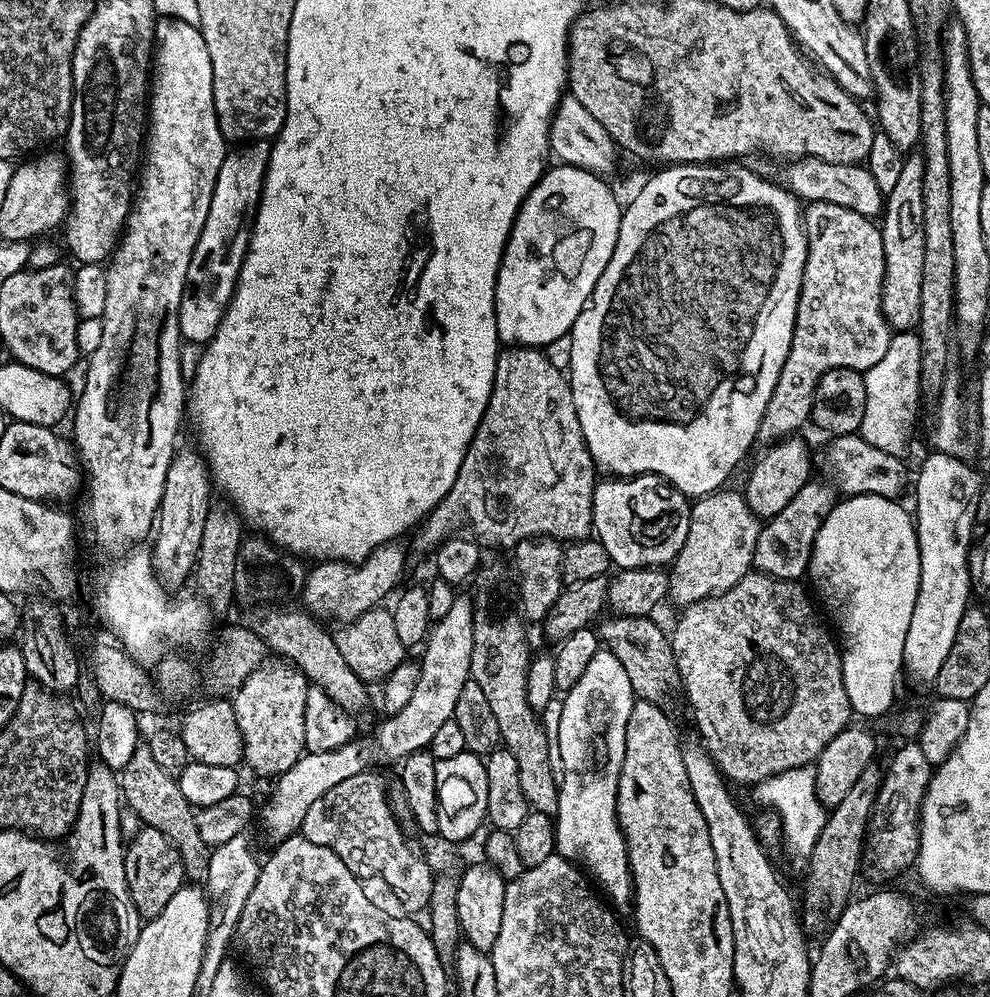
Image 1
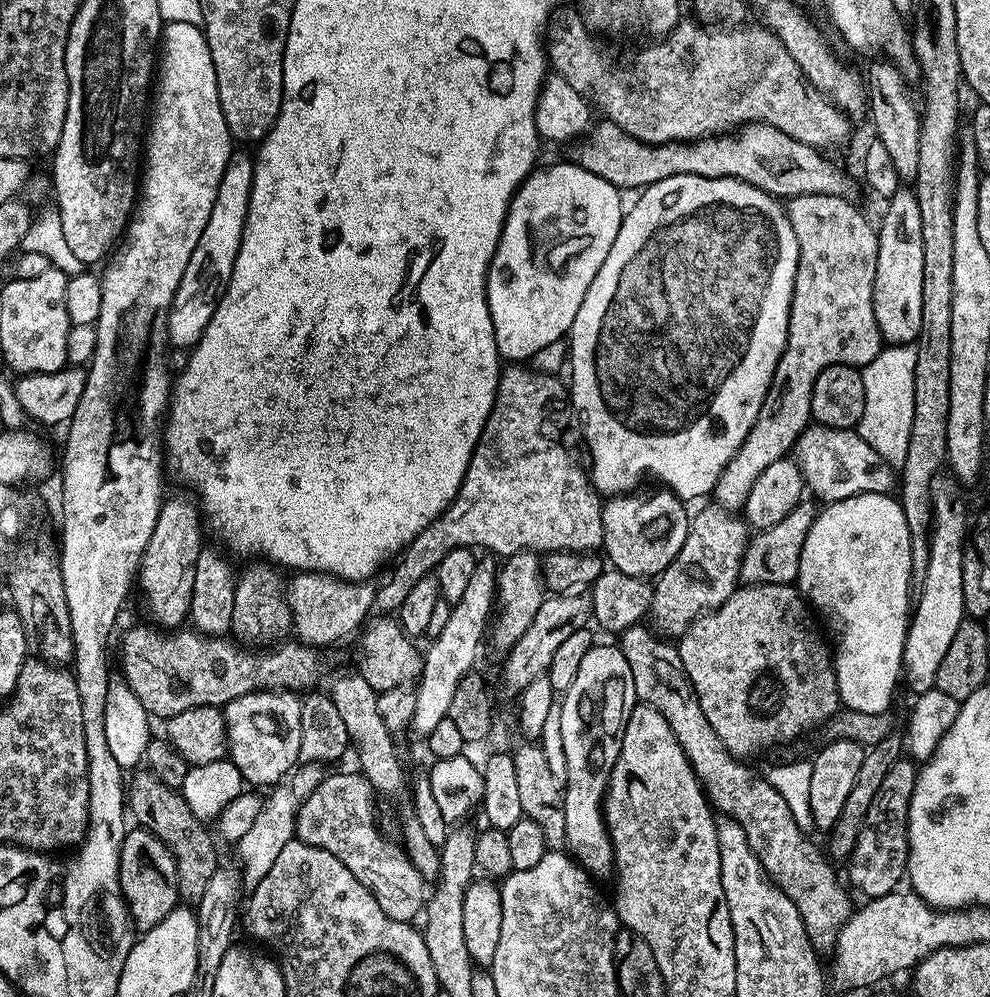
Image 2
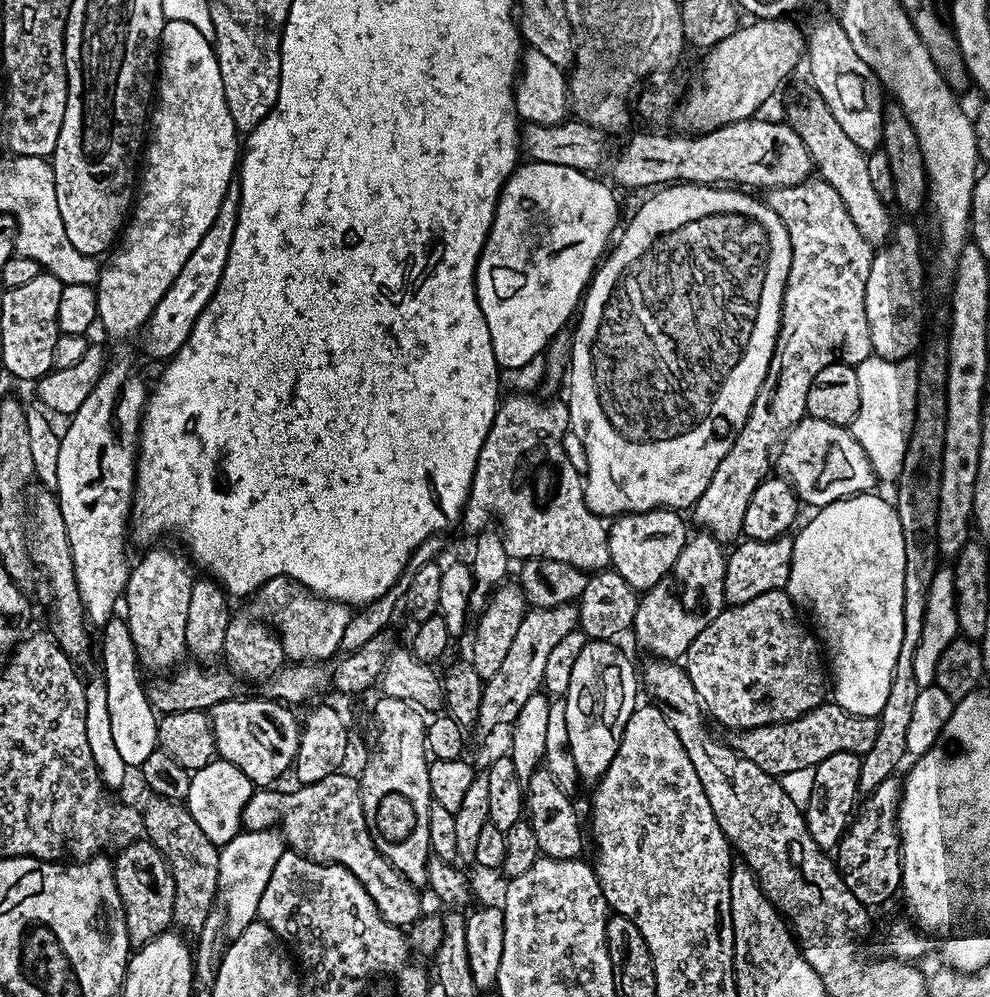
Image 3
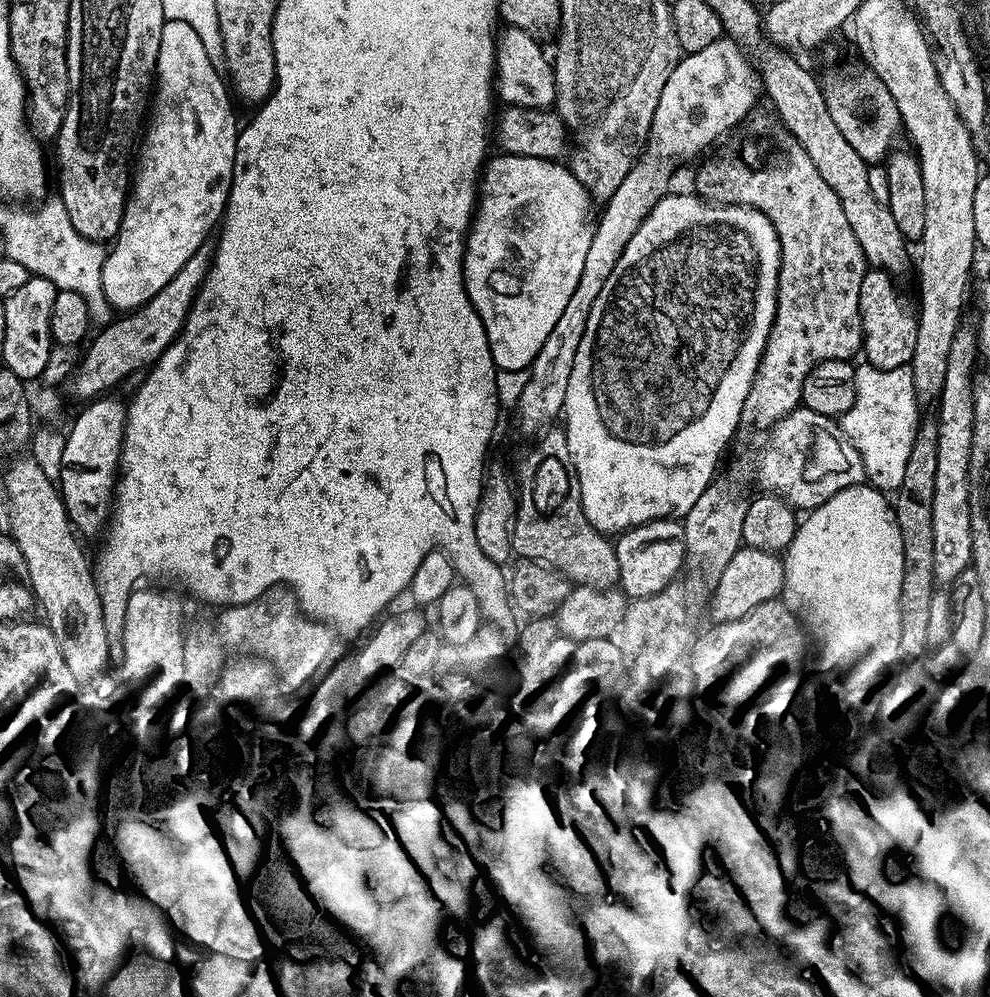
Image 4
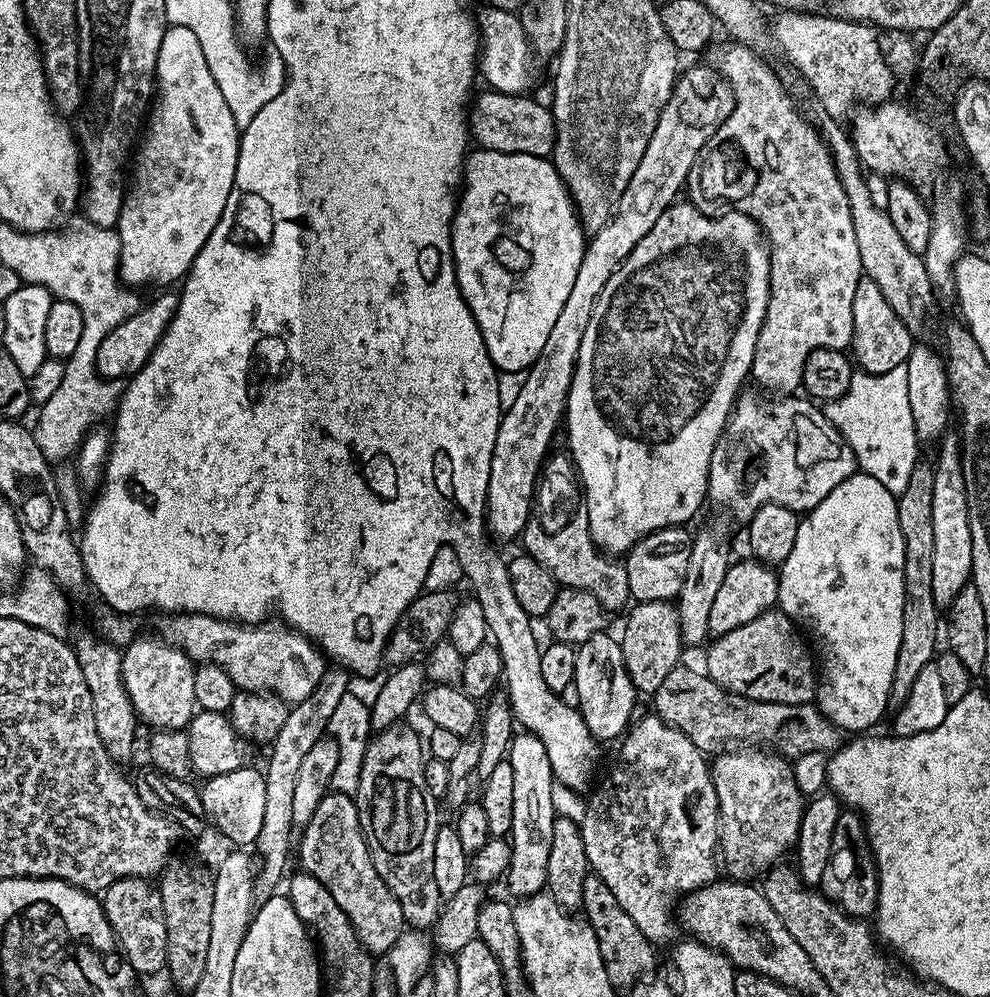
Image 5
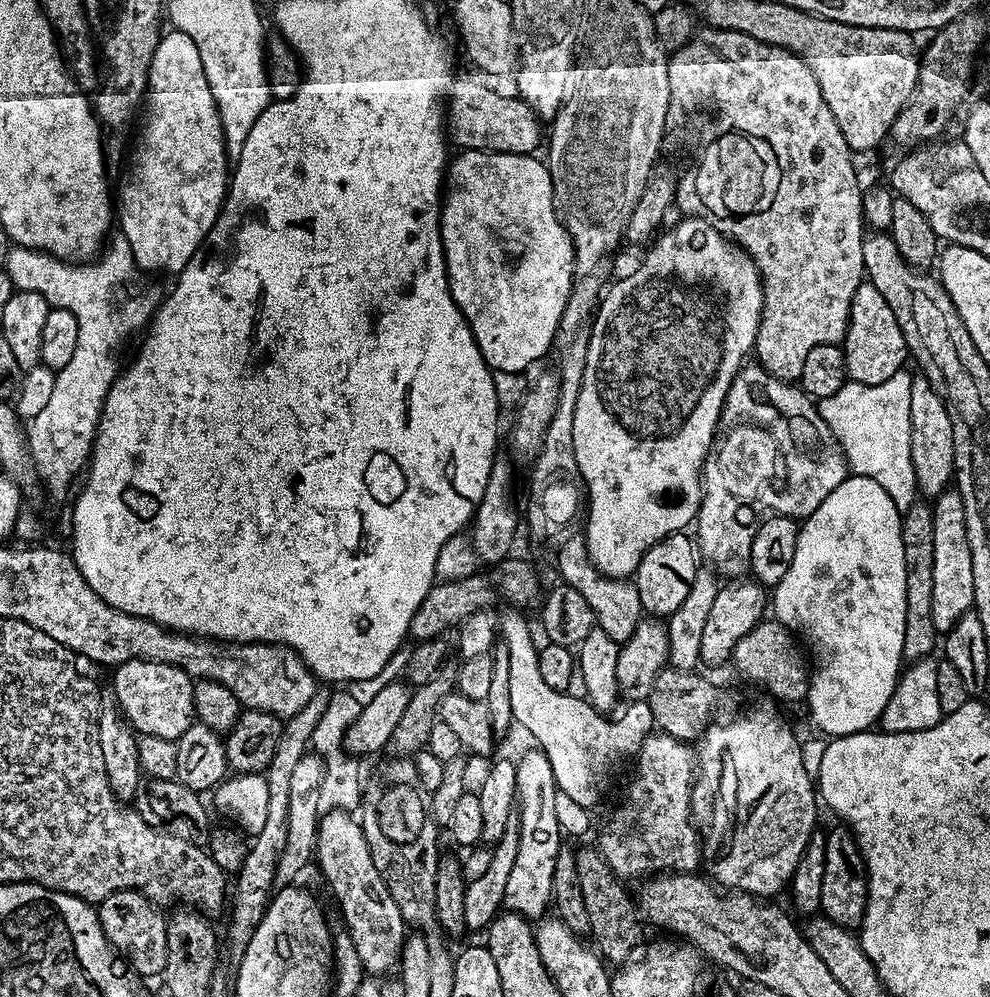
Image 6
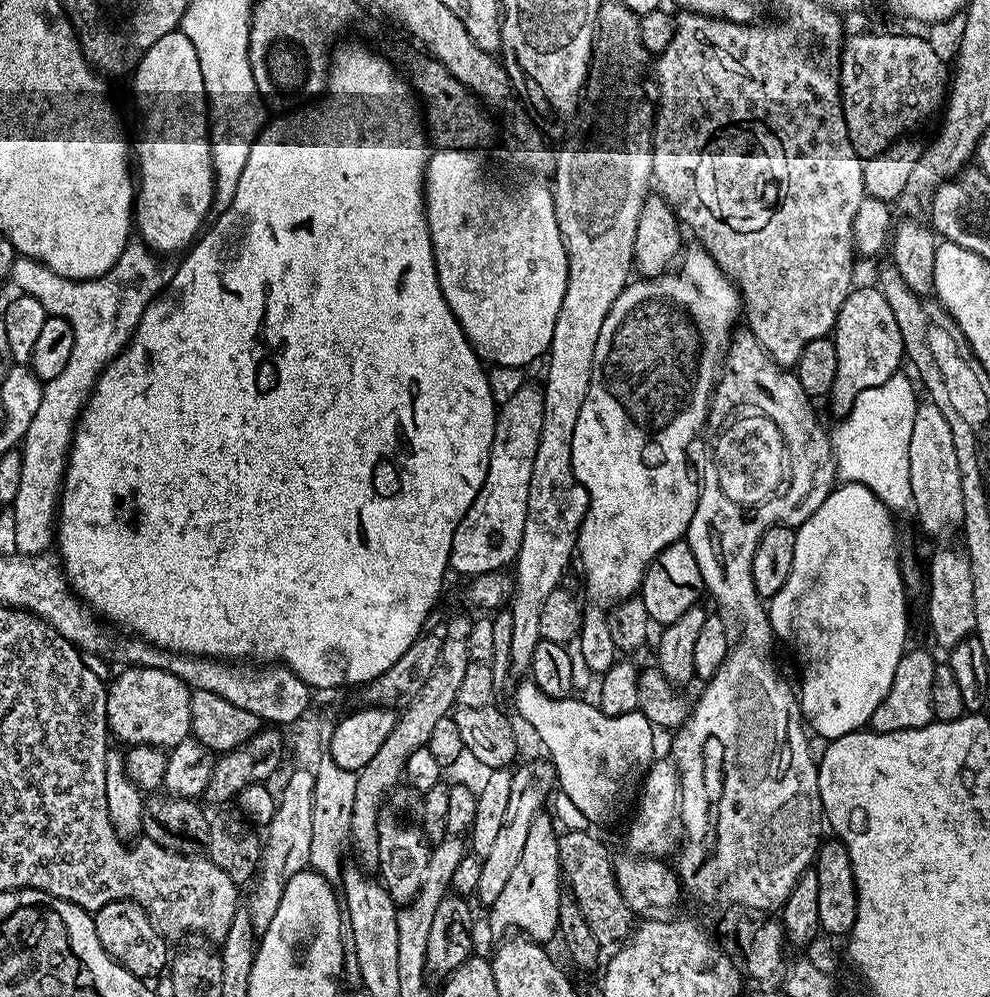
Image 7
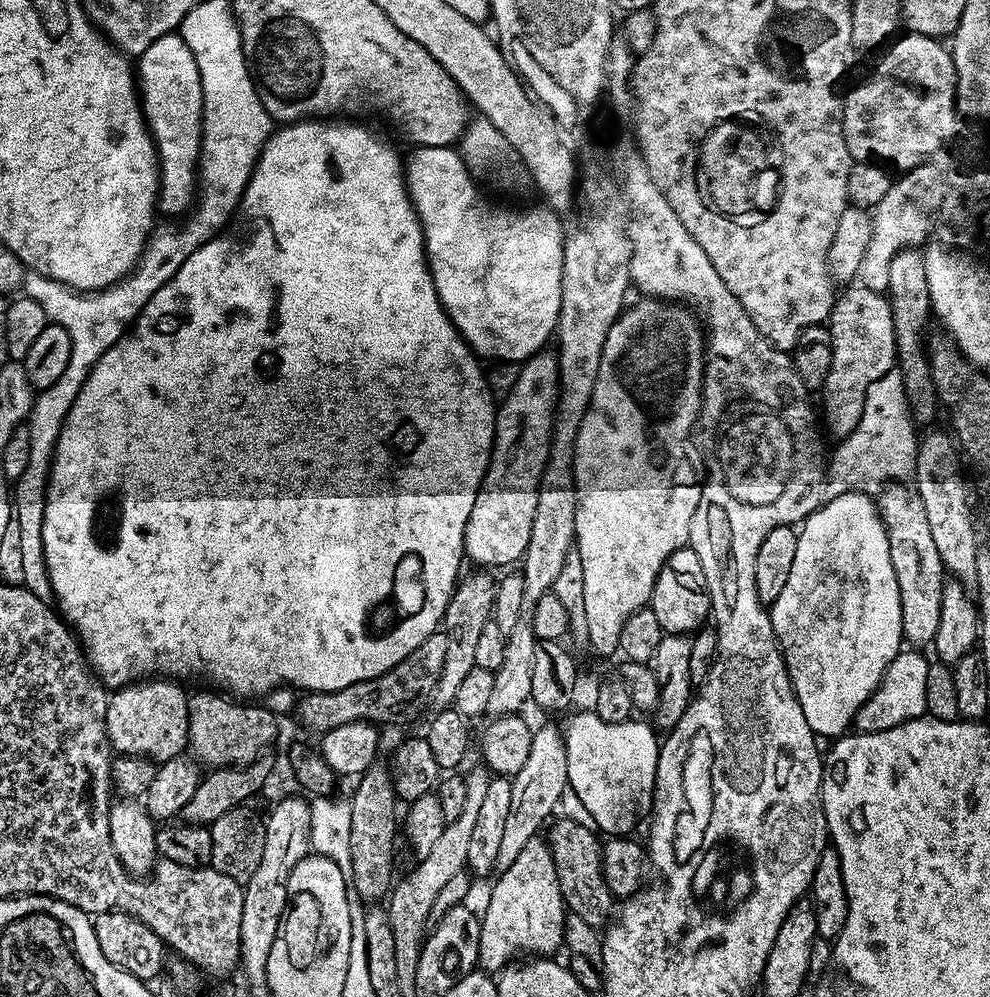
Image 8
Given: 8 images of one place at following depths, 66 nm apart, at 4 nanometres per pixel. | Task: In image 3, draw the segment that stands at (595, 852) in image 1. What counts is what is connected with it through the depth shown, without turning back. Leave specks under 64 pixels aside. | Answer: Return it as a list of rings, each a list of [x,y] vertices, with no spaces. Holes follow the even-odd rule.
[[[589,640],[586,646],[582,646],[582,654],[578,654],[578,659],[574,661],[574,674],[570,674],[570,686],[568,687],[568,695],[563,697],[564,704],[564,732],[568,735],[568,752],[572,755],[572,764],[576,767],[576,772],[584,780],[595,782],[606,774],[606,770],[610,766],[610,762],[614,762],[614,754],[618,754],[618,746],[622,742],[622,734],[626,730],[626,722],[630,722],[630,714],[638,707],[638,699],[636,700],[636,684],[638,688],[638,668],[632,665],[632,660],[617,645],[610,640]]]

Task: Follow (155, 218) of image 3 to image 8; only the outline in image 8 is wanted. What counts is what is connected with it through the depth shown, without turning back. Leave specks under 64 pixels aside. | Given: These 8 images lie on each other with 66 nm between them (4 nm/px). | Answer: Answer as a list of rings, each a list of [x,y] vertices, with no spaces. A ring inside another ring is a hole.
[[[168,32],[158,42],[150,42],[138,57],[134,68],[138,77],[140,106],[144,109],[144,123],[156,144],[160,159],[160,194],[158,208],[168,216],[183,217],[193,207],[198,196],[198,161],[202,142],[204,95],[198,62],[176,33]]]

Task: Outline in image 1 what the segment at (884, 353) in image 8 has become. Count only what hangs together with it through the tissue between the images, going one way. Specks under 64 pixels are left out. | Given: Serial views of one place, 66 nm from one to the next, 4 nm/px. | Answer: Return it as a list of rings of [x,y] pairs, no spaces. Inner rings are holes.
[[[920,154],[905,155],[894,190],[886,194],[880,237],[884,247],[884,286],[882,312],[888,327],[896,332],[913,331],[920,323],[922,310],[922,250],[926,234],[922,230],[922,182],[924,157]]]

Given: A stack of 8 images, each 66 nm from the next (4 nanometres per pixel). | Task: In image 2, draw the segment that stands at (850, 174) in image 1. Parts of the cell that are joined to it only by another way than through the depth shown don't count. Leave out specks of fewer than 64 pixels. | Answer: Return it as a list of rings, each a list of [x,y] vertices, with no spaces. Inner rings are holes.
[[[601,119],[599,124],[591,133],[592,140],[581,139],[573,147],[577,148],[570,160],[621,190],[643,190],[654,182],[662,182],[662,178],[694,174],[702,178],[738,178],[777,198],[837,196],[852,200],[855,197],[855,182],[838,165],[827,160],[821,149],[806,146],[790,138],[790,134],[782,134],[773,124],[746,124],[731,134],[682,144],[643,144],[606,119]]]

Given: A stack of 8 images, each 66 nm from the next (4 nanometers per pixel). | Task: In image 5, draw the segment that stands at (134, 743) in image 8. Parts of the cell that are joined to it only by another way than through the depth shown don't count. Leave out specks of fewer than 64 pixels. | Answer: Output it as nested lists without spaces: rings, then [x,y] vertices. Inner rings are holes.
[[[137,638],[123,649],[120,665],[126,694],[137,717],[143,723],[145,720],[149,729],[187,729],[197,706],[194,698],[194,664],[184,652],[159,638]]]

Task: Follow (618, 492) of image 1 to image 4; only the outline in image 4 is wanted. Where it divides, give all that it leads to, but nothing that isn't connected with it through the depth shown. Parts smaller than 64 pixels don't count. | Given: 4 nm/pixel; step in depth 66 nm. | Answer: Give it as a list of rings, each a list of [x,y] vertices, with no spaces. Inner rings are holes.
[[[679,519],[651,520],[649,524],[640,524],[637,528],[629,528],[615,541],[618,570],[620,571],[619,587],[625,596],[637,600],[650,594],[658,594],[677,579],[676,575],[686,564],[684,550],[684,525]]]

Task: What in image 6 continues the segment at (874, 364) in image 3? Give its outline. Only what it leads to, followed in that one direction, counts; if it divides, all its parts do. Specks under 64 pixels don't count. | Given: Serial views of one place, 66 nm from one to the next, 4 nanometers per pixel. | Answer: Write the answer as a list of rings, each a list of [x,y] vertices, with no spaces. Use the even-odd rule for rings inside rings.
[[[907,371],[895,372],[886,382],[859,385],[860,392],[842,390],[830,398],[818,401],[820,417],[830,426],[834,438],[842,446],[844,457],[848,459],[849,469],[855,475],[874,478],[890,498],[894,498],[894,506],[903,514],[907,508],[916,502],[918,489],[914,478],[914,466],[910,462],[910,386],[912,376]]]

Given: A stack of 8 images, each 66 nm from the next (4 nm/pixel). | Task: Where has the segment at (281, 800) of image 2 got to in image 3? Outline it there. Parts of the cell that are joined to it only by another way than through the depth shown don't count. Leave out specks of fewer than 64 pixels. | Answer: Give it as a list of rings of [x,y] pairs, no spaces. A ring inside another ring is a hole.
[[[270,826],[258,831],[242,830],[230,842],[221,845],[218,890],[222,893],[222,900],[224,896],[226,904],[224,931],[227,939],[231,940],[242,934],[243,930],[258,918],[257,910],[262,893],[274,874],[275,863],[285,850],[283,833]]]

